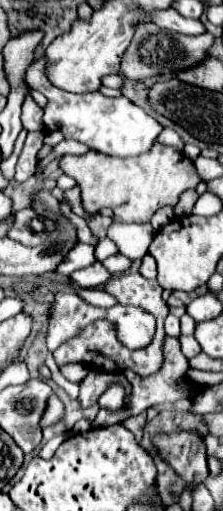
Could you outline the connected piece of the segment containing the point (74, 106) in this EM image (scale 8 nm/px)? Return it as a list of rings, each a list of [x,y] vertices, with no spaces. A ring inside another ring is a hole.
[[[37,60],[27,70],[27,82],[33,90],[39,90],[47,96],[45,106],[45,130],[59,130],[65,138],[73,138],[81,144],[87,144],[91,150],[111,154],[111,156],[137,156],[149,150],[153,142],[159,138],[163,126],[141,106],[133,104],[125,96],[107,98],[103,94],[69,94],[55,88],[45,78],[45,62]]]

